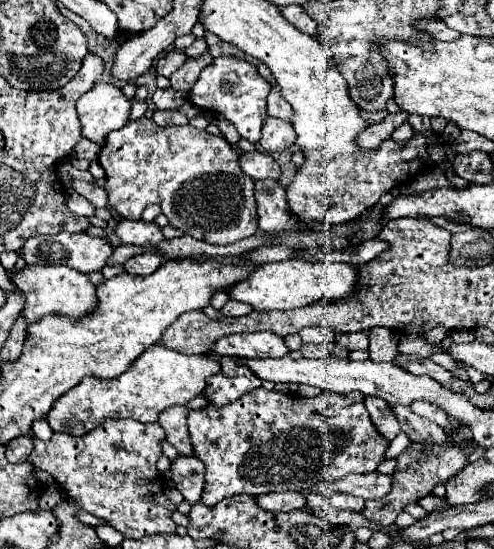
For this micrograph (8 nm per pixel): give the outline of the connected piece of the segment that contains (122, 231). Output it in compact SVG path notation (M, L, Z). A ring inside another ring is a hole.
M121 219L115 227L115 233L123 245L157 245L159 241L163 241L157 225L145 221Z

